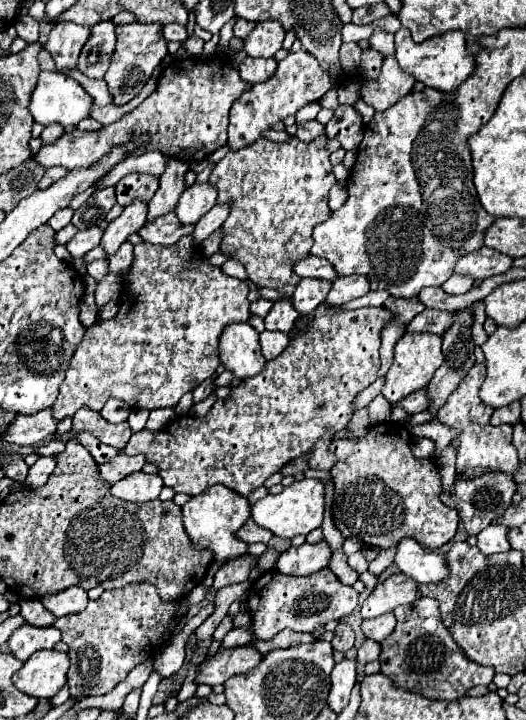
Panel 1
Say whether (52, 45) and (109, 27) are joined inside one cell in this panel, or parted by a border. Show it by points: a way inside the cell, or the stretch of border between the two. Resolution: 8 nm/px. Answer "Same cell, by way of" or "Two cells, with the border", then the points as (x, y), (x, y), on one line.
Two cells, with the border (76, 69), (79, 54), (87, 40), (91, 37), (92, 27)

